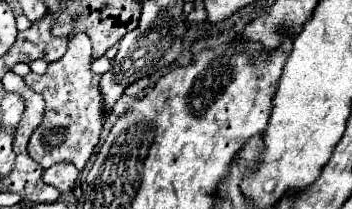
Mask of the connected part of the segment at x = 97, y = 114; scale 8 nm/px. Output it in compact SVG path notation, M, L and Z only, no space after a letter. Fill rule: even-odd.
M80 33L74 35L72 41L68 43L68 51L64 57L48 65L48 71L44 75L28 73L24 81L32 91L42 95L46 101L46 111L44 111L44 125L34 129L30 143L28 143L28 153L34 161L38 161L44 169L52 167L54 163L68 161L74 163L80 171L88 163L88 159L94 153L94 147L98 145L102 127L104 127L104 95L100 91L100 77L90 69L92 65L92 45L90 39Z

